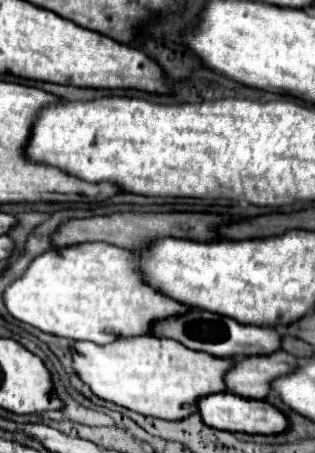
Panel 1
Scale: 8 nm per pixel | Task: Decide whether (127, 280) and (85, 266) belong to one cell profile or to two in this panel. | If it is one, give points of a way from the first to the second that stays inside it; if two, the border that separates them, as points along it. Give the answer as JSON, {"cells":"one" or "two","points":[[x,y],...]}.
{"cells":"one","points":[[106,272]]}

